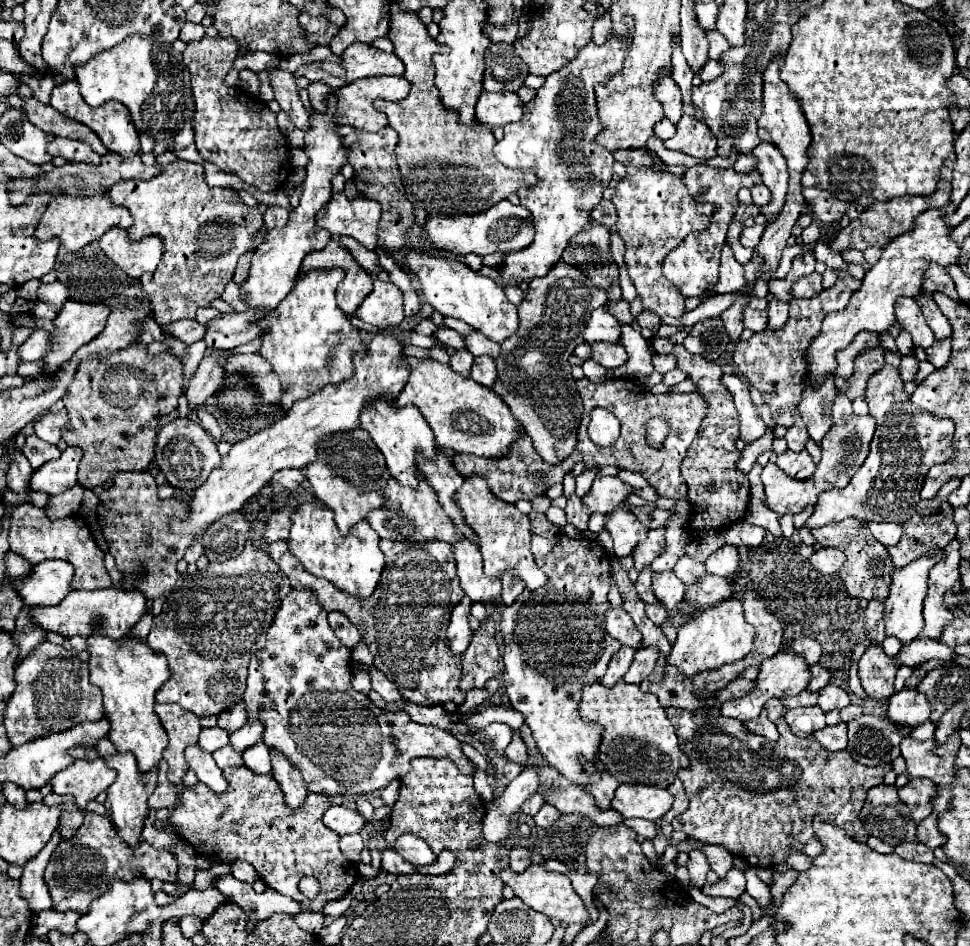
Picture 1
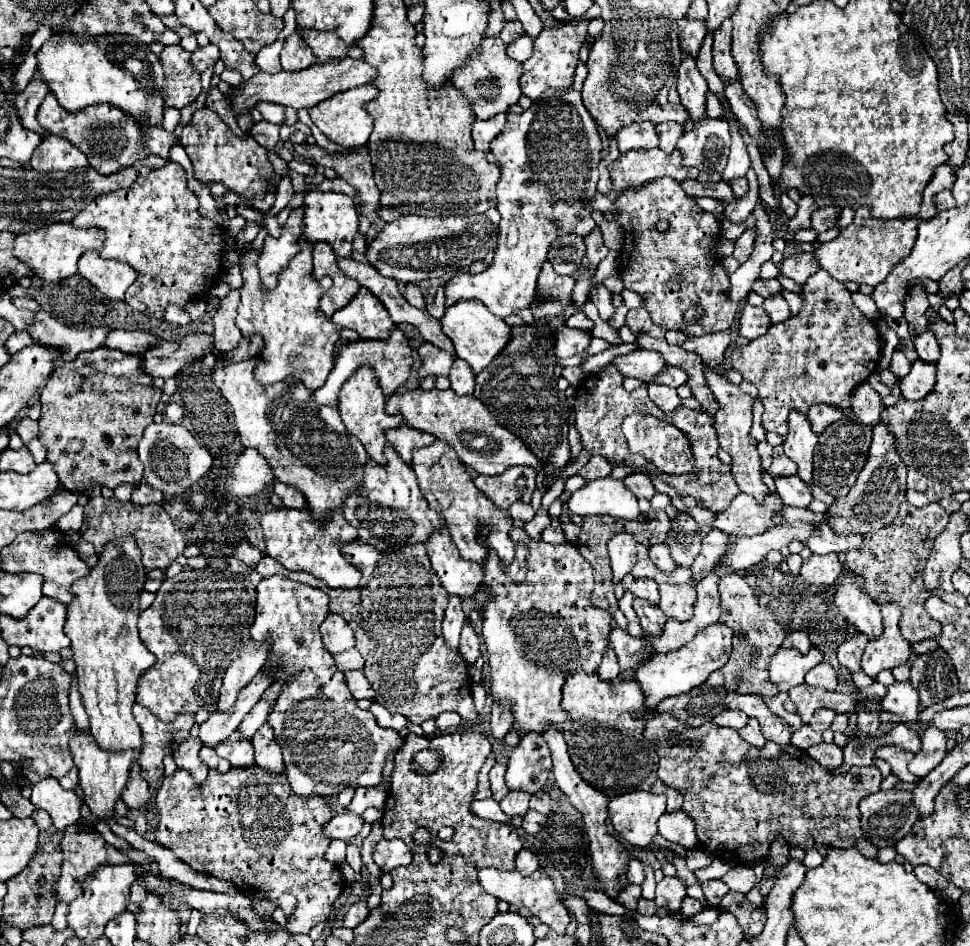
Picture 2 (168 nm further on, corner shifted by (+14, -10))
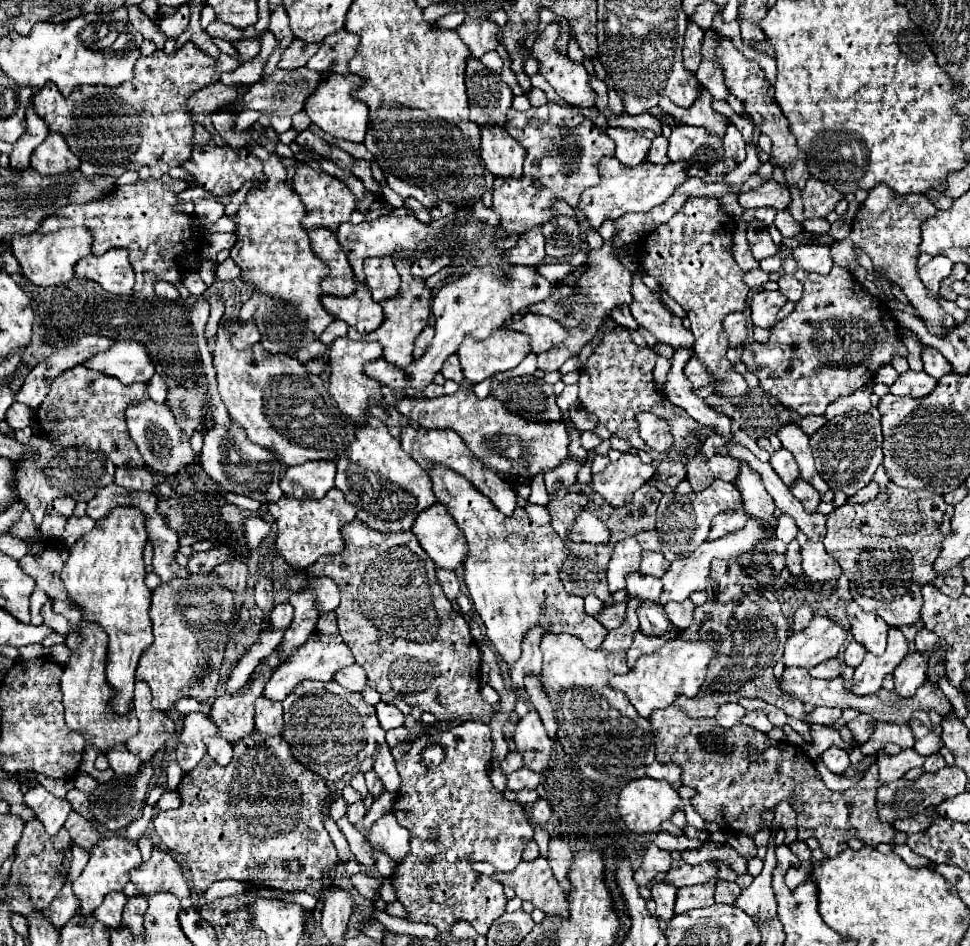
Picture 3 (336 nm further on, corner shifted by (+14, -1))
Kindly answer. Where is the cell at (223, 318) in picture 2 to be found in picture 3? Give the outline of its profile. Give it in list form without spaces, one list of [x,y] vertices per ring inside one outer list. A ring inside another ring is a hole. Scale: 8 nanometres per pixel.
[[[222,329],[218,331],[216,353],[218,355],[214,357],[214,369],[218,373],[218,391],[230,413],[230,419],[238,421],[246,429],[252,443],[272,449],[282,457],[288,467],[302,465],[306,459],[338,461],[340,455],[354,441],[354,421],[342,415],[338,405],[334,405],[334,399],[330,397],[322,379],[318,375],[306,373],[300,361],[288,355],[272,355],[260,343],[246,351],[234,351],[234,347],[230,345],[230,333]]]

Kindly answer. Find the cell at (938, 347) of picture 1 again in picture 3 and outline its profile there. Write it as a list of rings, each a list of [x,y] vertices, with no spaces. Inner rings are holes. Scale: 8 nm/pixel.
[[[906,371],[890,387],[890,393],[892,395],[898,395],[898,397],[920,399],[920,397],[930,395],[934,387],[936,387],[936,381],[926,371],[918,371],[918,373],[916,371]]]

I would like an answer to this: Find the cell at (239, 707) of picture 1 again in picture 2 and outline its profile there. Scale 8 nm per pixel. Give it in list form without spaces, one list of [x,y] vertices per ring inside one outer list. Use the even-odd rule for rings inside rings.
[[[250,640],[242,648],[240,656],[230,664],[230,668],[224,674],[224,684],[220,690],[216,712],[226,712],[230,710],[230,706],[234,706],[238,692],[242,690],[242,686],[246,686],[246,682],[250,682],[250,678],[254,678],[254,674],[258,674],[258,670],[266,662],[266,656],[268,656],[268,642],[262,646],[256,646]]]

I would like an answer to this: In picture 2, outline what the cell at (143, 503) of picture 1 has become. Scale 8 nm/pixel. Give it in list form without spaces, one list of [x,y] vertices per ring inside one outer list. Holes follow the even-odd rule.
[[[94,496],[84,506],[84,524],[80,528],[80,536],[94,544],[98,556],[102,556],[104,546],[114,538],[134,536],[142,552],[142,564],[146,570],[152,570],[152,568],[166,570],[176,560],[176,556],[182,554],[186,548],[184,536],[174,526],[174,522],[170,520],[162,504],[138,506],[134,502],[118,502],[114,498],[104,498],[104,496]]]

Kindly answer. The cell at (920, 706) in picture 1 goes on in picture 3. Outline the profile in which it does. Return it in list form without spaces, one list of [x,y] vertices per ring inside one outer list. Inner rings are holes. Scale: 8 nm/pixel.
[[[914,651],[904,657],[904,661],[894,671],[894,683],[896,693],[902,697],[912,697],[916,689],[926,681],[928,677],[928,657]]]

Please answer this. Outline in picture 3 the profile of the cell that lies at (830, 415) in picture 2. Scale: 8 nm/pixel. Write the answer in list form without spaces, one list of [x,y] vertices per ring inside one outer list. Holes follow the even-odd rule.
[[[754,387],[754,389],[748,389],[746,395],[742,397],[730,397],[730,401],[726,401],[726,397],[706,397],[706,403],[710,407],[714,407],[716,411],[720,413],[726,413],[732,421],[736,421],[736,425],[746,431],[750,437],[758,439],[758,437],[770,437],[770,433],[778,433],[778,429],[782,425],[786,425],[788,421],[796,421],[798,427],[802,427],[802,431],[806,431],[806,435],[812,435],[816,429],[820,429],[826,419],[824,417],[818,417],[818,415],[808,415],[808,417],[798,417],[798,413],[794,413],[792,409],[786,409],[780,401],[774,401],[774,397],[770,397],[768,393],[762,393],[762,387]]]

